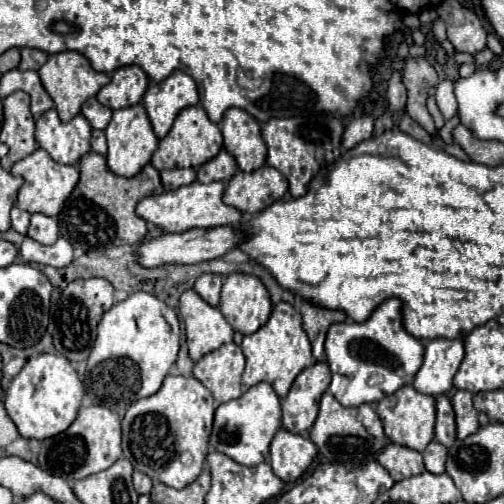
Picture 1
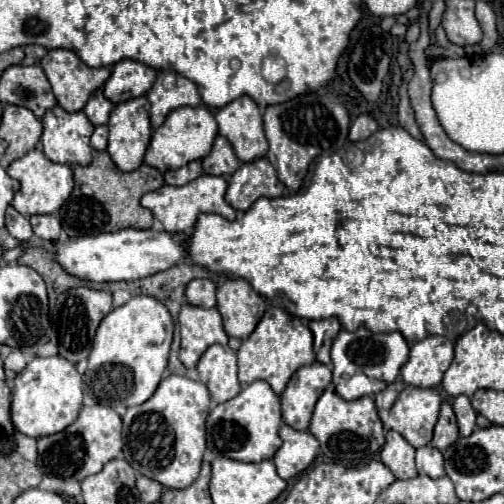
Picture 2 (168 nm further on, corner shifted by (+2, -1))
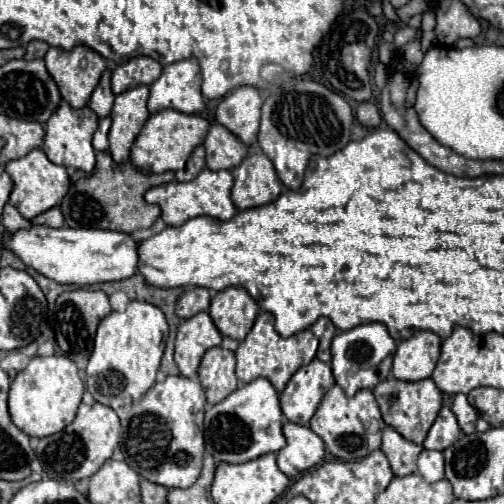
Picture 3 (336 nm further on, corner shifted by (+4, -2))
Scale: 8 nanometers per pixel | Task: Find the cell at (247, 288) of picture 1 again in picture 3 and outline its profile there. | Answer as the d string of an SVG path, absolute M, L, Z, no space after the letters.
M225 288L211 300L209 316L223 336L241 342L257 318L259 306L243 288Z

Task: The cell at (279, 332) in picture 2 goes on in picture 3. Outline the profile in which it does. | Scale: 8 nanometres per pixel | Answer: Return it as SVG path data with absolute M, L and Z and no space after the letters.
M261 312L247 334L247 338L237 348L237 378L241 382L251 382L255 378L267 378L277 392L283 392L289 378L303 366L315 358L317 352L317 338L311 330L303 330L289 338L283 338L273 328L273 316L269 312Z

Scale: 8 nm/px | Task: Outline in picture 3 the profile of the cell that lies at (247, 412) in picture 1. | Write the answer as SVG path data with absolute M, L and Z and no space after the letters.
M257 378L249 384L239 386L225 400L205 410L205 450L215 458L215 462L249 462L267 452L277 452L285 446L281 426L283 414L277 392L267 378Z

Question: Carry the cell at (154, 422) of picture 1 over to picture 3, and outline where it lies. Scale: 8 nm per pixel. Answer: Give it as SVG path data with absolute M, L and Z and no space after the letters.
M167 376L133 404L129 436L123 446L125 462L145 480L167 488L195 484L203 462L203 386L185 376Z

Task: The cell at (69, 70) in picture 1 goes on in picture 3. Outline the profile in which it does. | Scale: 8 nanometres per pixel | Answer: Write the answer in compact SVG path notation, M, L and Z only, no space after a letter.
M81 44L73 50L49 48L45 64L49 74L55 78L63 100L73 108L87 106L91 92L107 68L107 60L101 54Z

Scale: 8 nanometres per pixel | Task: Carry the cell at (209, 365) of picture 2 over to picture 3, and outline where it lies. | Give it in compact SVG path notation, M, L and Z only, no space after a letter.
M225 348L207 350L199 366L199 380L209 404L227 398L239 384L235 376L235 354Z

